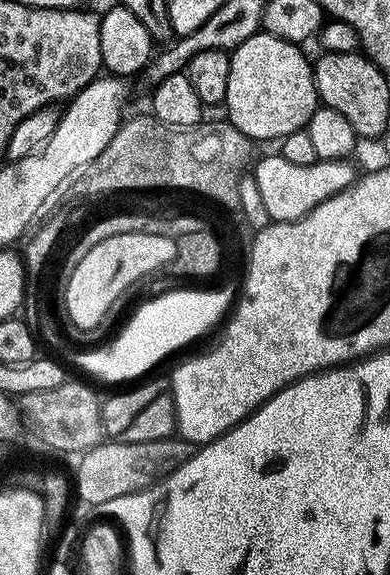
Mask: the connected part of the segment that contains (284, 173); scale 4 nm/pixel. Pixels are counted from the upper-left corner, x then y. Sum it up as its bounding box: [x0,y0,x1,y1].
[251,153,355,223]

